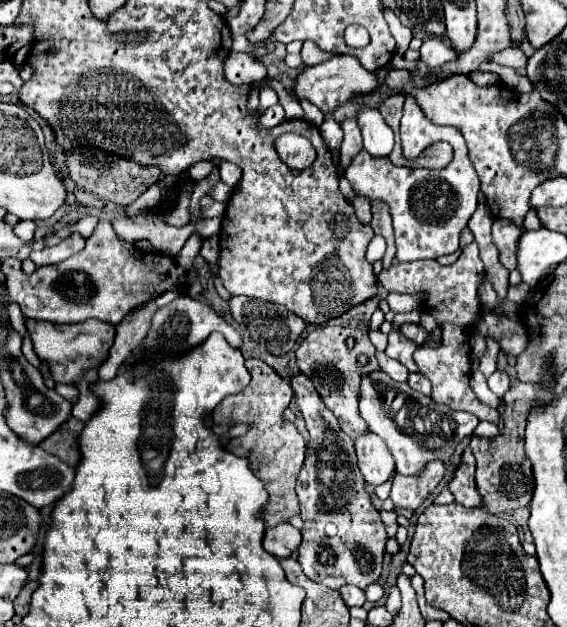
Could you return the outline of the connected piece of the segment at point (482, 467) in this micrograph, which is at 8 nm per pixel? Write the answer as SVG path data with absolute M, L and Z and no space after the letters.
M511 378L511 390L503 396L503 404L505 404L503 432L495 438L477 438L477 436L471 438L469 446L477 460L475 486L483 498L483 508L491 514L517 510L517 508L529 504L529 500L531 500L533 476L531 476L531 464L523 452L523 432L525 432L527 412L531 410L531 404L535 400L539 400L535 396L535 392L537 392L537 384L523 384L515 378Z

